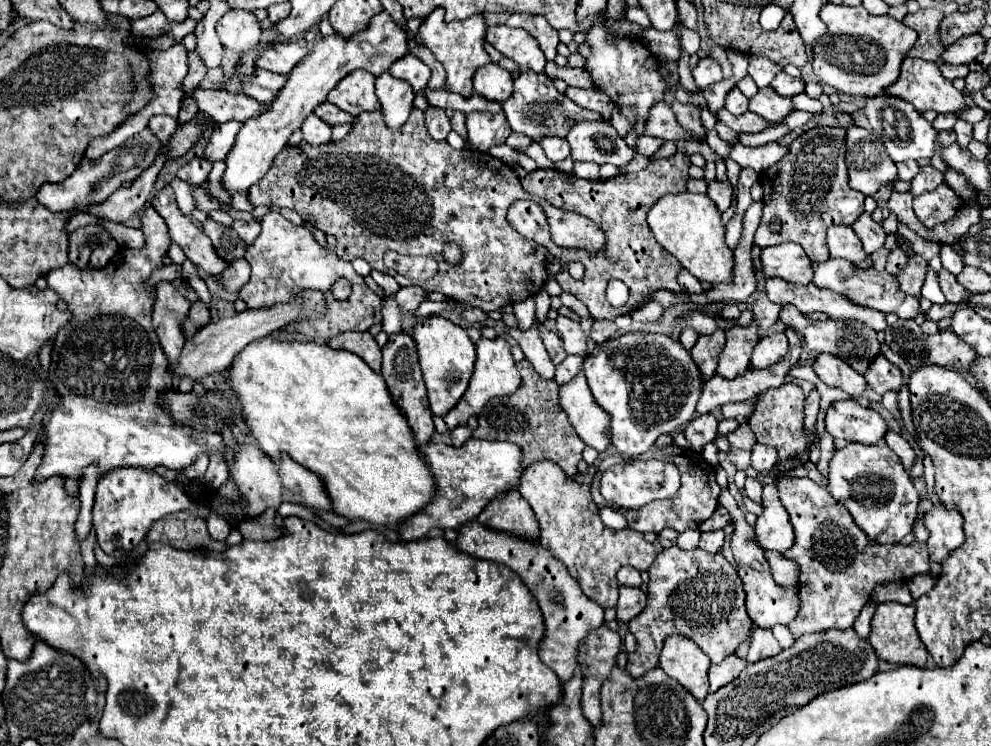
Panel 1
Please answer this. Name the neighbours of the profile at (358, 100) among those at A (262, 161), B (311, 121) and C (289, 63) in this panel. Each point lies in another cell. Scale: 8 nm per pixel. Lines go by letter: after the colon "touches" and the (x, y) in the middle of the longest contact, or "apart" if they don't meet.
A: touches (346, 75)
B: apart
C: apart

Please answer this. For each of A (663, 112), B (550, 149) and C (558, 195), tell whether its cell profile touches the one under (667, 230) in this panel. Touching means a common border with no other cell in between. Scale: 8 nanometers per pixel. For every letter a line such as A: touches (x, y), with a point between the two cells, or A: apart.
A: apart
B: apart
C: touches (653, 233)

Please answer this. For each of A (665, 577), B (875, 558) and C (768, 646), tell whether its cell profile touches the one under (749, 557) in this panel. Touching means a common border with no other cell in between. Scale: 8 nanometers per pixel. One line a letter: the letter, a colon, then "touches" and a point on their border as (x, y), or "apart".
A: touches (745, 597)
B: touches (799, 606)
C: touches (762, 627)

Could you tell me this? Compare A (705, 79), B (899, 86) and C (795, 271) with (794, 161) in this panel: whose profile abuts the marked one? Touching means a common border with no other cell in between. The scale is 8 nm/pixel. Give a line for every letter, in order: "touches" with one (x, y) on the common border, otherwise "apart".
A: apart
B: apart
C: touches (794, 243)

